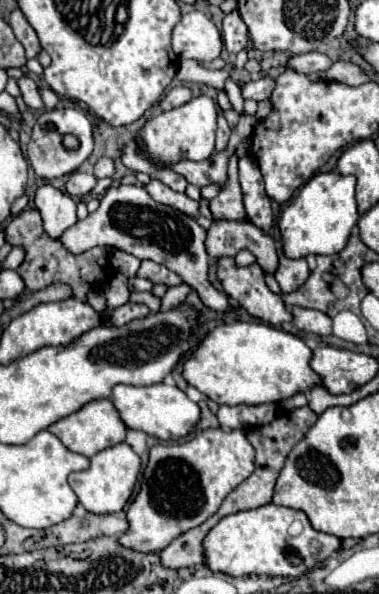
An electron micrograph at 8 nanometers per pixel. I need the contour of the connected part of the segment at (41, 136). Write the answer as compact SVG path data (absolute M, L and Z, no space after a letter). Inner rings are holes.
M49 109L45 111L35 127L33 127L33 135L31 141L27 145L27 153L29 153L29 161L35 169L35 173L43 179L57 179L57 177L65 177L69 173L73 173L89 155L93 149L93 137L91 137L91 123L87 119L85 113L81 113L79 109ZM65 135L73 135L79 141L77 149L69 149L63 143Z

